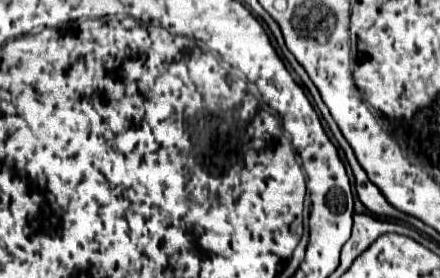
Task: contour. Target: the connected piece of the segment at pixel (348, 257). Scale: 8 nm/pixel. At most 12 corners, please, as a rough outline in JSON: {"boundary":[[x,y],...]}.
{"boundary":[[354,214],[352,236],[340,262],[352,262],[378,236],[408,236],[408,226],[370,214]]}

